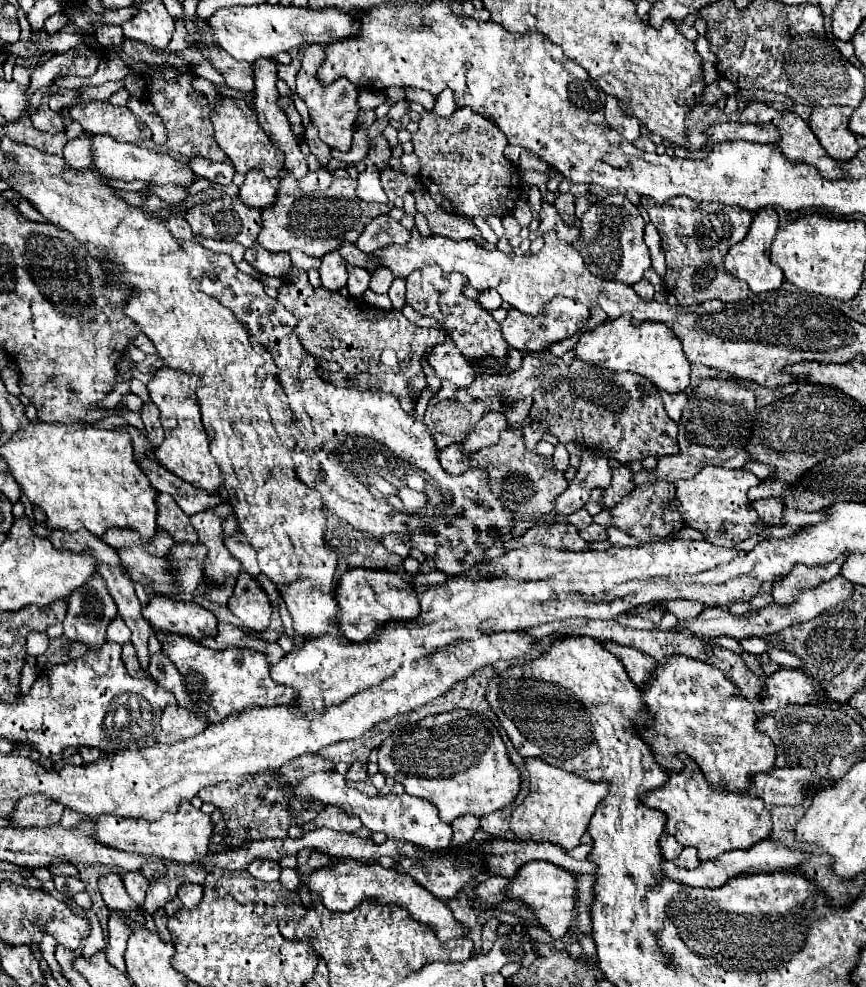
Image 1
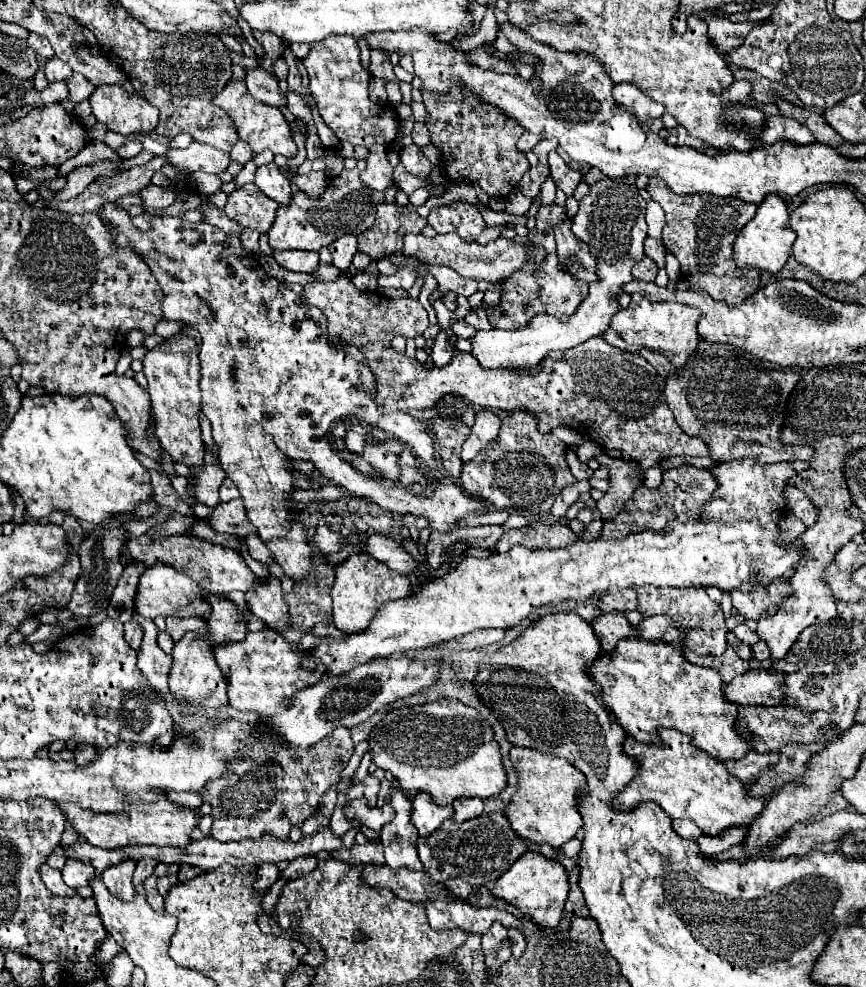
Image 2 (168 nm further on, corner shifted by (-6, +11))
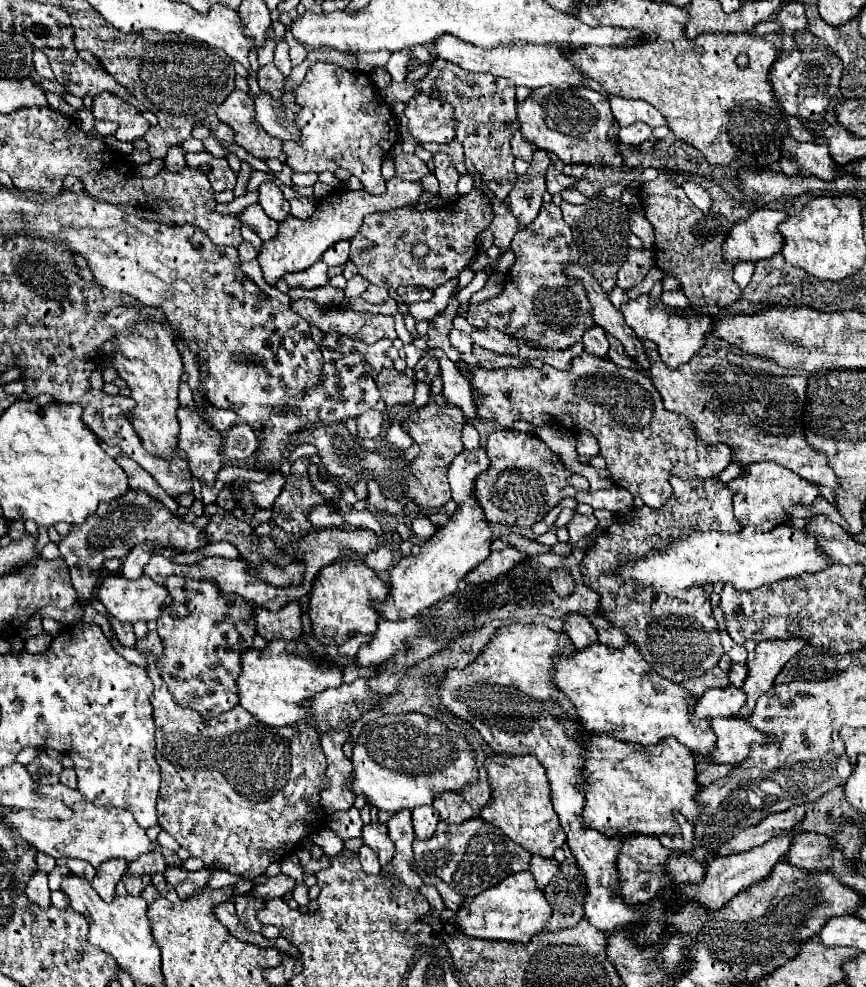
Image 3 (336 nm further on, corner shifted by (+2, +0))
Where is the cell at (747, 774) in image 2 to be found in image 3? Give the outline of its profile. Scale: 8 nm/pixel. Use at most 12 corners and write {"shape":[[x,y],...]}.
{"shape":[[696,760],[696,784],[708,786],[734,766]]}

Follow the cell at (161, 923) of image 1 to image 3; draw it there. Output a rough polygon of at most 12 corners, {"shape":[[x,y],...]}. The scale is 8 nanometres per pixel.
{"shape":[[124,874],[122,882],[128,894],[138,896],[148,884],[150,876],[132,878]]}

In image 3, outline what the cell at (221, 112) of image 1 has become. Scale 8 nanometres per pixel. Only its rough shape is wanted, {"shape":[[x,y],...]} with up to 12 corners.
{"shape":[[234,90],[218,108],[236,144],[260,160],[284,156],[258,122],[254,100]]}

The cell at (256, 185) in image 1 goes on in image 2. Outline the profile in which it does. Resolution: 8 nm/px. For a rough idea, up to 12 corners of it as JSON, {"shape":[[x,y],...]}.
{"shape":[[268,163],[256,169],[256,187],[280,205],[292,197],[288,179]]}

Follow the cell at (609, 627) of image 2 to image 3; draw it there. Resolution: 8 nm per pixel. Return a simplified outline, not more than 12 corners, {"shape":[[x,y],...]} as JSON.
{"shape":[[568,614],[562,632],[576,650],[596,642],[596,628],[582,614]]}

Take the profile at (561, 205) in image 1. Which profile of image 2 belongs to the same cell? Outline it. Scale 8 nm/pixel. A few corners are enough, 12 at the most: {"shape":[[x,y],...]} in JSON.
{"shape":[[556,151],[548,155],[556,187],[574,197],[580,171],[560,159]]}

